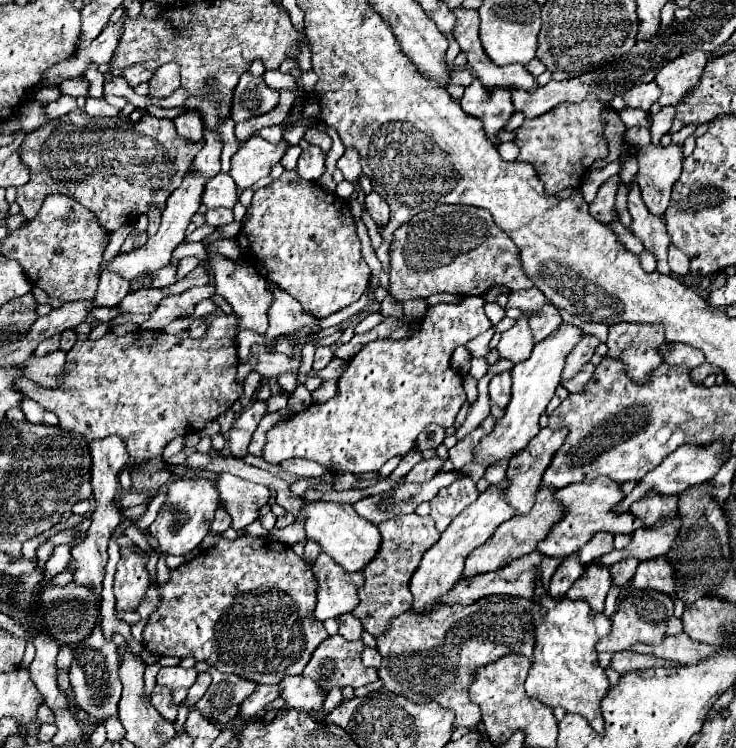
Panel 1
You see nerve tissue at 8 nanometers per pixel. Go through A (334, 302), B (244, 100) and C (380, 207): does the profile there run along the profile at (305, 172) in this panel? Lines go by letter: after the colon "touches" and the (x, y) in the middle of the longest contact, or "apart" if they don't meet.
A: touches (303, 179)
B: apart
C: apart

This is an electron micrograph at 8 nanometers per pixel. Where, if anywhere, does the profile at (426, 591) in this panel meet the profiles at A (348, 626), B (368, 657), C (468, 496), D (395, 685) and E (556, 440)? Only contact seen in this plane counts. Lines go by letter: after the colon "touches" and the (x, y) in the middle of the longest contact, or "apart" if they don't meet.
A: apart
B: apart
C: touches (462, 512)
D: touches (425, 609)
E: touches (506, 498)

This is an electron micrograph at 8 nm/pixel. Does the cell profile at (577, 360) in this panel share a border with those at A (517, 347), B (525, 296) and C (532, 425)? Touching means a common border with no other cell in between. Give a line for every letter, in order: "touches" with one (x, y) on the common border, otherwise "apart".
A: apart
B: apart
C: touches (568, 354)

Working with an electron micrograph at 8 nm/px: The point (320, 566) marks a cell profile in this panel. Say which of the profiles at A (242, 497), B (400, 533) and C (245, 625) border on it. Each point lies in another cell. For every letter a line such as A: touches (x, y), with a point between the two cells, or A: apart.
A: apart
B: touches (358, 590)
C: touches (314, 597)

